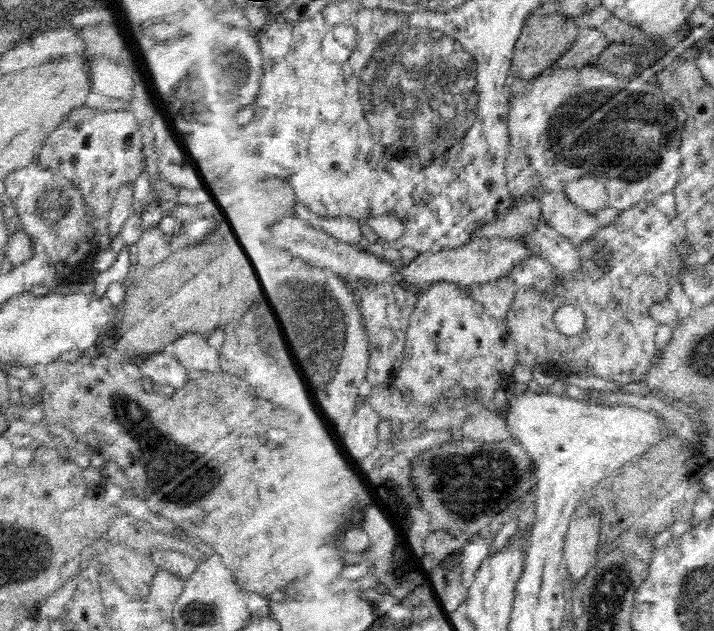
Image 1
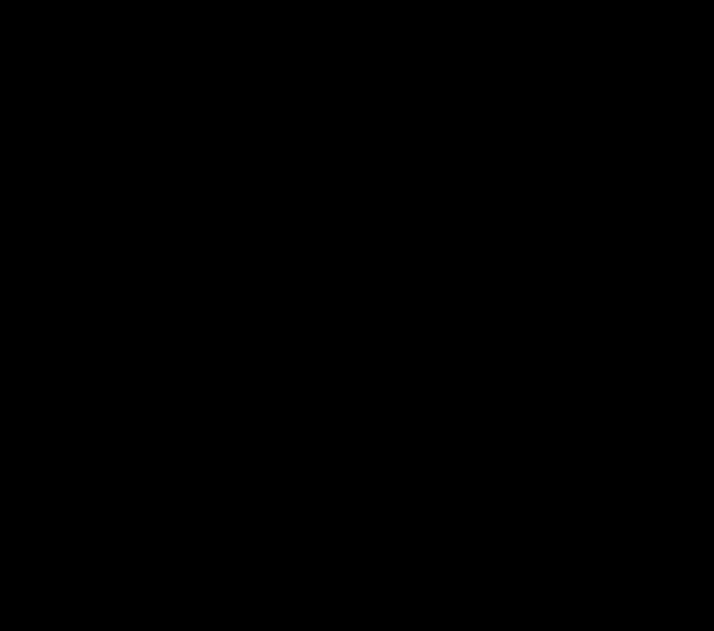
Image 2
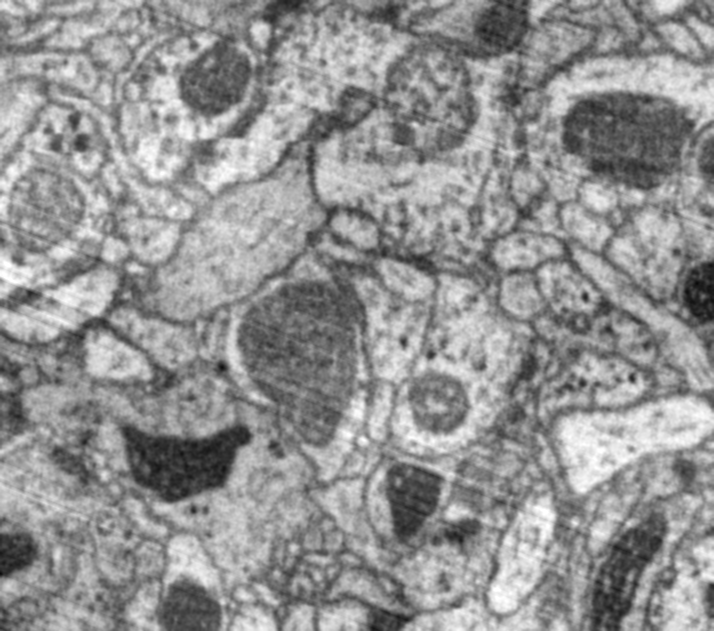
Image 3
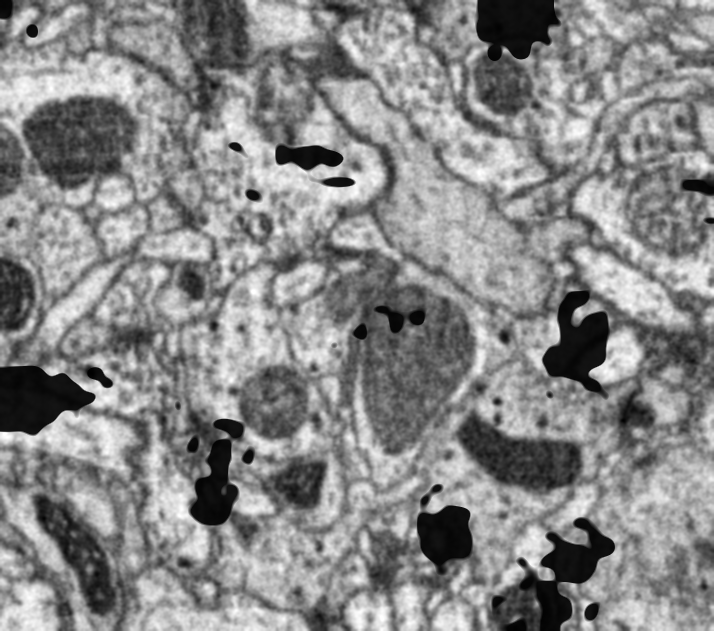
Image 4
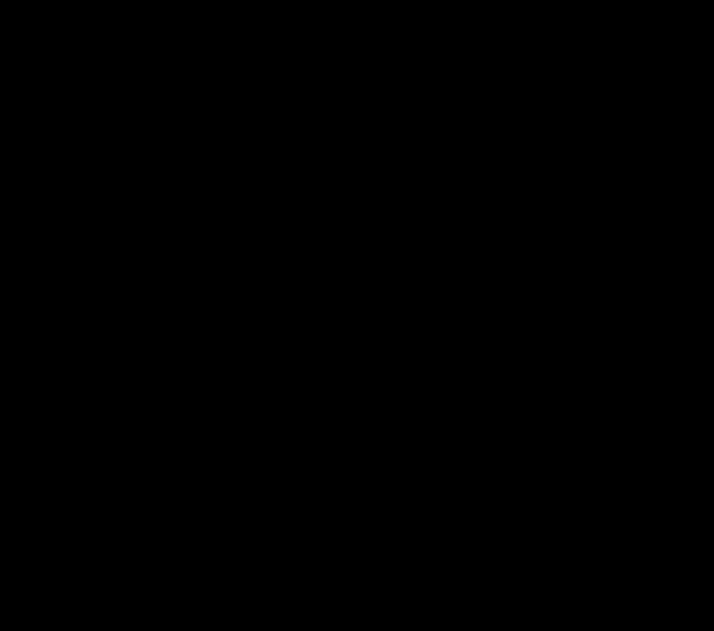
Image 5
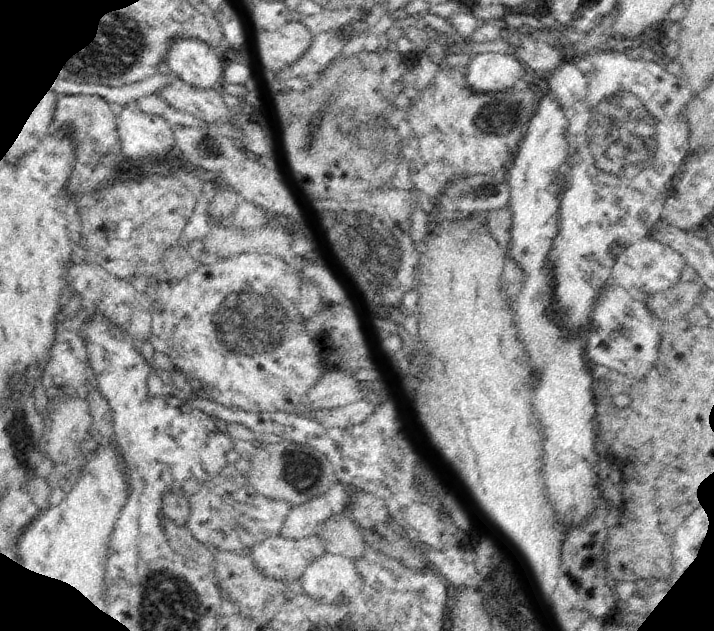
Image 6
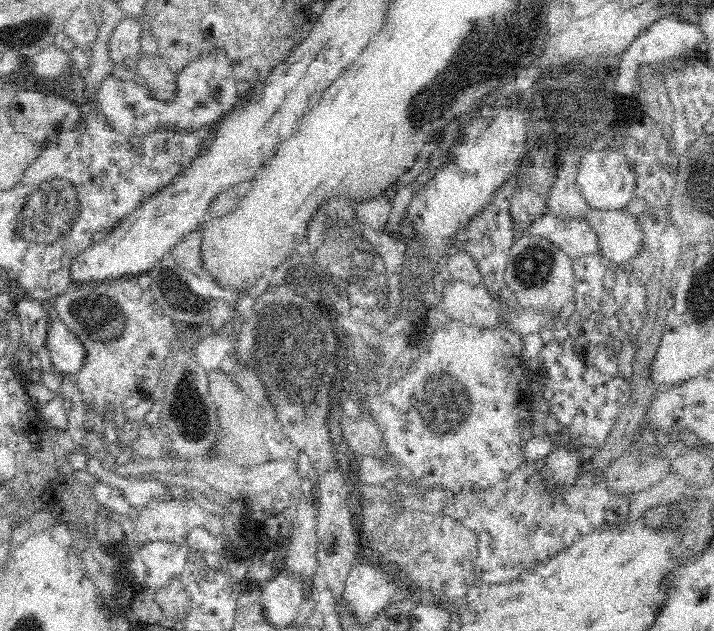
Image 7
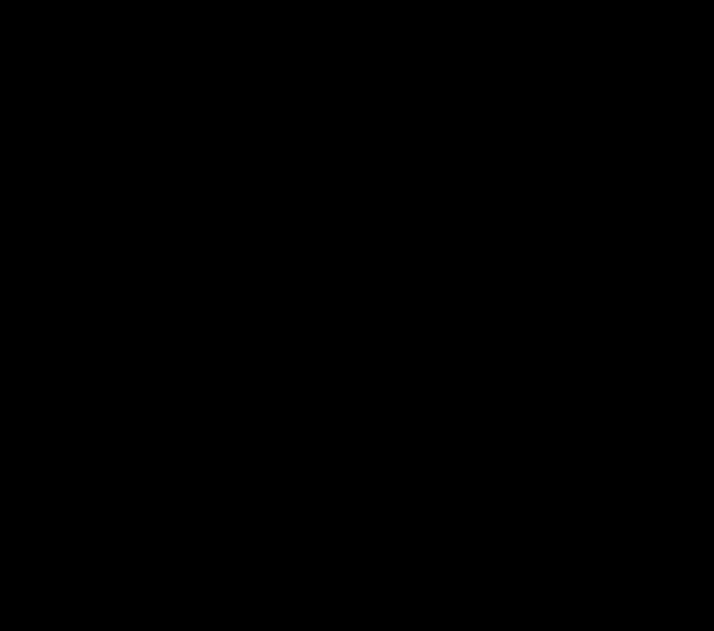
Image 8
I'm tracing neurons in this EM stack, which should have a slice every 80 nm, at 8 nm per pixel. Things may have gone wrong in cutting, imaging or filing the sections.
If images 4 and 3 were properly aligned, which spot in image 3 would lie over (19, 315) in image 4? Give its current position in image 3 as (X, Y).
(694, 315)

